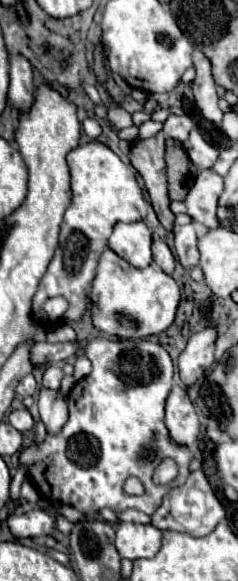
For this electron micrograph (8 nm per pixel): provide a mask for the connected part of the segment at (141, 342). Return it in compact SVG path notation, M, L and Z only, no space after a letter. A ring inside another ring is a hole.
M95 337L95 339L89 339L89 341L87 341L87 345L85 345L85 357L91 361L93 371L91 371L87 377L83 377L81 381L77 381L77 383L73 385L73 389L71 389L71 393L69 393L69 421L65 423L63 431L61 431L59 435L47 435L41 445L33 443L31 447L23 449L23 451L21 451L21 463L27 467L33 485L39 489L39 493L41 493L45 499L47 499L47 491L49 491L49 495L51 495L55 501L67 503L67 505L71 505L71 507L83 511L83 513L89 513L91 517L95 517L93 513L97 513L97 511L103 509L103 507L109 507L109 509L113 509L113 511L117 511L117 513L119 513L119 511L125 511L125 509L129 509L129 507L133 507L133 509L139 509L139 511L147 513L147 515L151 515L151 513L159 507L161 499L163 499L173 487L179 487L179 485L185 483L185 479L187 479L187 475L189 475L189 461L191 461L191 451L189 451L185 445L175 445L175 443L171 443L169 431L167 431L167 427L165 427L165 423L163 423L165 401L167 401L167 395L171 393L171 387L173 387L173 361L171 361L169 353L161 347L161 343L153 343L153 341L147 341L147 339L115 339L115 341L111 341L111 339ZM163 457L175 459L177 465L179 465L181 475L179 475L179 479L177 479L173 485L163 485L163 487L161 487L161 485L155 485L155 483L151 481L151 475L153 475L153 469L159 465L159 461L161 461ZM129 475L135 475L135 477L139 477L139 479L143 481L143 485L145 485L145 495L141 495L141 497L129 497L129 495L123 493L121 487L123 487L123 483L125 483L125 479L127 479Z

